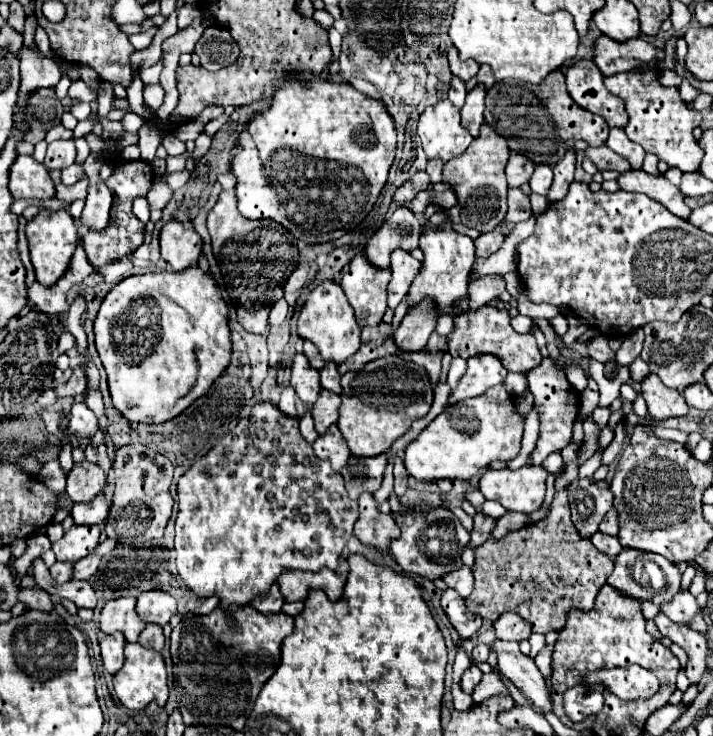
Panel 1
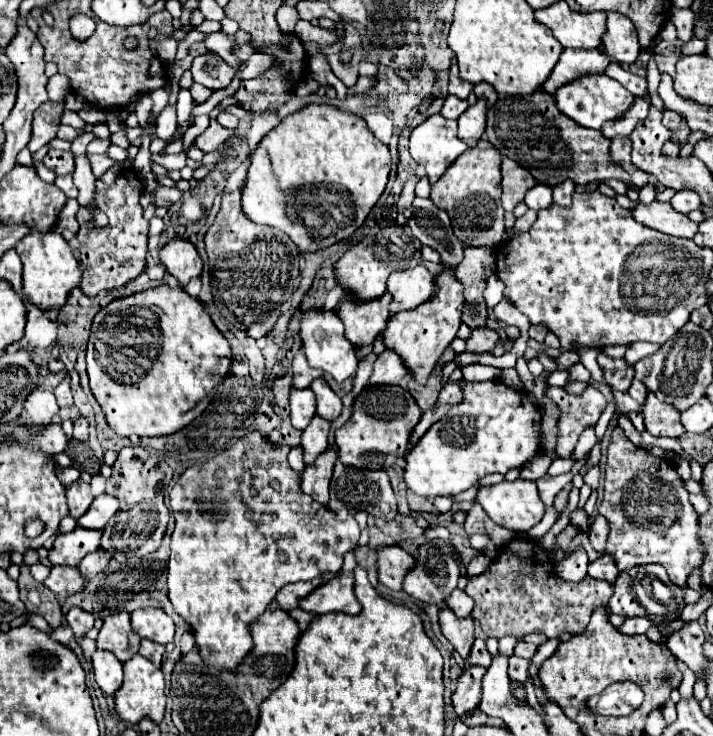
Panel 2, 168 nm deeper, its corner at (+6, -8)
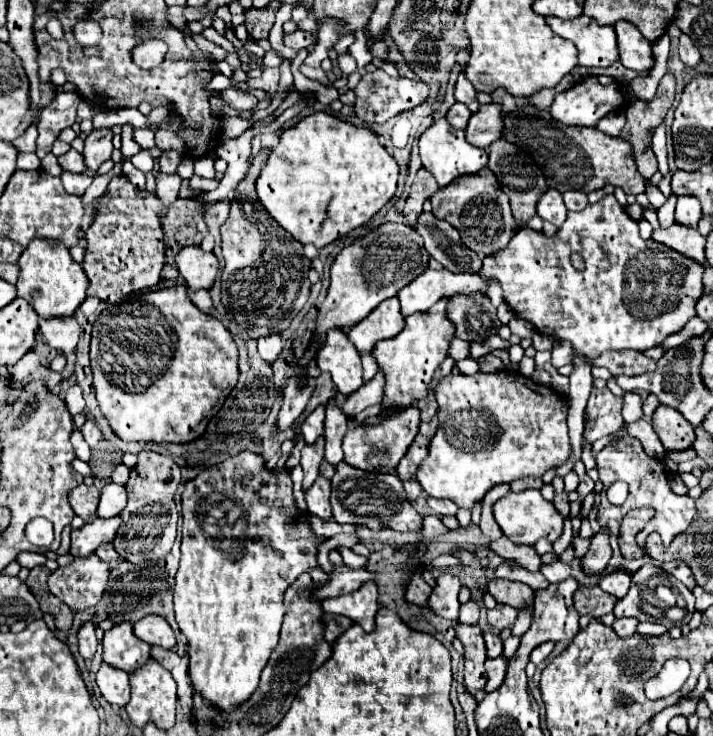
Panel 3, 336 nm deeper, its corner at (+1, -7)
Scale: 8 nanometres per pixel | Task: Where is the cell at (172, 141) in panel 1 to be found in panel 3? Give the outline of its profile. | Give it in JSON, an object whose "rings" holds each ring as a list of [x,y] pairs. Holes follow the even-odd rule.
{"rings":[[[140,150],[136,156],[132,156],[132,164],[142,172],[148,172],[154,168],[154,162],[152,162],[152,156],[148,154],[148,150]]]}

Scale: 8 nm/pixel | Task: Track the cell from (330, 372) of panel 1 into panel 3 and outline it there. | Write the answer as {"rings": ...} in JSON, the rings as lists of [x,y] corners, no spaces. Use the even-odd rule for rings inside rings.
{"rings":[[[330,404],[330,408],[326,408],[326,454],[324,460],[330,462],[332,466],[338,466],[344,460],[344,452],[342,452],[342,438],[346,436],[348,430],[348,418],[342,416],[342,410],[336,404]]]}

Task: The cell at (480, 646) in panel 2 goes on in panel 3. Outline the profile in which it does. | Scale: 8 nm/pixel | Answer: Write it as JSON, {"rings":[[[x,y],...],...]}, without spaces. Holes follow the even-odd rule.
{"rings":[[[484,632],[486,648],[488,648],[488,658],[498,658],[502,656],[502,638],[496,636],[494,632]]]}

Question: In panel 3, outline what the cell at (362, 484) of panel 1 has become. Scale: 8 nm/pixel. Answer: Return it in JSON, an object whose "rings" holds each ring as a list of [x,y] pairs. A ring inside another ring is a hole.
{"rings":[[[346,462],[336,466],[336,474],[332,478],[332,516],[338,524],[356,524],[368,526],[370,530],[392,528],[398,532],[414,532],[422,530],[422,516],[406,502],[406,492],[396,474],[374,474],[362,472]]]}

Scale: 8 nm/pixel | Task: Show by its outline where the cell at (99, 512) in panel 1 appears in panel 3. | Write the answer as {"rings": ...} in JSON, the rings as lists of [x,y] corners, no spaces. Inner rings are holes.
{"rings":[[[114,482],[106,484],[102,488],[98,516],[100,518],[114,518],[114,516],[118,516],[122,512],[124,506],[126,506],[126,488],[118,486]]]}

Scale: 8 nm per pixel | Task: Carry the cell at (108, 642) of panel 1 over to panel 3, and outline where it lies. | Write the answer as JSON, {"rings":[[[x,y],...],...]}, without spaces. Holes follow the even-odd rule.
{"rings":[[[102,664],[98,674],[96,674],[96,682],[98,682],[102,698],[110,706],[124,708],[128,704],[130,684],[128,684],[128,674],[126,672],[118,672],[116,668],[110,668],[108,664]]]}

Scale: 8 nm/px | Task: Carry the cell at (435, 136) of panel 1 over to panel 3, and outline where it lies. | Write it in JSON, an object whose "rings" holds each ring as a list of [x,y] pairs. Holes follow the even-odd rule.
{"rings":[[[440,118],[438,122],[434,122],[422,136],[420,136],[420,158],[422,164],[428,172],[432,172],[432,176],[436,178],[438,186],[444,188],[448,186],[452,180],[456,180],[458,176],[464,174],[478,174],[482,168],[486,168],[488,164],[488,152],[482,148],[476,148],[472,144],[466,142],[464,130],[454,130],[446,118]]]}

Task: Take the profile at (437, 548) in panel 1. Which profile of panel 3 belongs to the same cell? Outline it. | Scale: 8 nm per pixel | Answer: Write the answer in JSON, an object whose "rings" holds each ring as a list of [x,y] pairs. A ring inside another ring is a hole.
{"rings":[[[442,574],[442,576],[438,578],[436,588],[434,588],[432,594],[430,594],[430,600],[428,600],[430,608],[432,608],[438,616],[450,620],[452,624],[458,624],[458,608],[460,608],[458,592],[460,592],[460,582],[458,582],[458,578],[452,576],[452,574]]]}

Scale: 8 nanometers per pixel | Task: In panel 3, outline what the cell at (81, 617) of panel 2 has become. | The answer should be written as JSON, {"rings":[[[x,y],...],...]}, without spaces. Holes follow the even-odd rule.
{"rings":[[[86,622],[82,624],[82,628],[78,630],[78,650],[80,650],[80,656],[90,662],[94,652],[96,652],[96,646],[98,646],[98,638],[94,634],[94,624],[92,622]]]}

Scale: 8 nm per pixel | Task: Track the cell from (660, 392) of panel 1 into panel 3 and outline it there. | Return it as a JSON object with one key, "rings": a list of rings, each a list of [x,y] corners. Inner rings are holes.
{"rings":[[[658,406],[658,410],[652,416],[654,432],[658,434],[662,446],[668,452],[680,452],[686,448],[692,448],[694,442],[694,428],[674,412],[674,408]]]}

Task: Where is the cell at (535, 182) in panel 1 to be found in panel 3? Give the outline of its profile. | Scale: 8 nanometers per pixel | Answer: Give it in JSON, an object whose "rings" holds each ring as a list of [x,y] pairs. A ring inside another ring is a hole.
{"rings":[[[550,188],[542,200],[538,202],[538,216],[542,220],[548,220],[556,226],[562,226],[564,220],[566,220],[566,206],[564,206],[564,200],[562,200],[562,194],[554,188]]]}

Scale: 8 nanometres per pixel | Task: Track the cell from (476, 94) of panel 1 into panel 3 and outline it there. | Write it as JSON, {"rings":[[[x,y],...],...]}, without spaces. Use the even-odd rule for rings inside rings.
{"rings":[[[486,104],[470,116],[470,122],[466,126],[466,140],[478,148],[488,148],[492,142],[502,138],[502,130],[502,106]]]}

